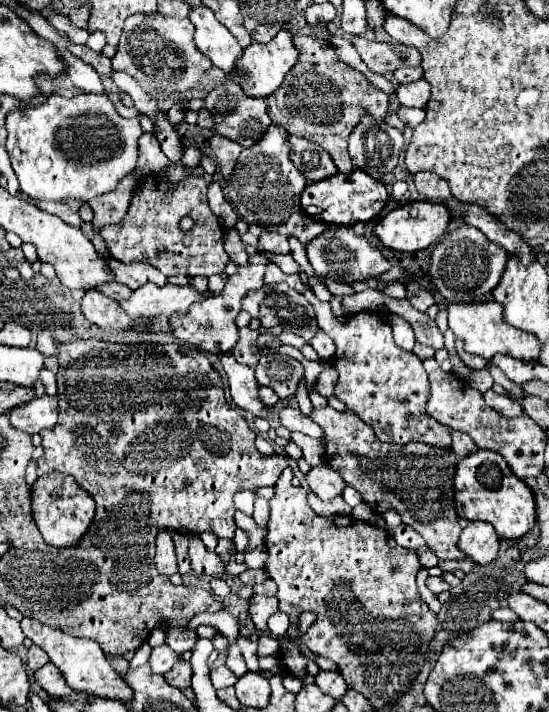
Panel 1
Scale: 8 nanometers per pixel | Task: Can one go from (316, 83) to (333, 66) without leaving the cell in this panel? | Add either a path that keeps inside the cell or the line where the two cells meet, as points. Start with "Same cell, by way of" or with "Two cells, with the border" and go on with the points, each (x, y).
Same cell, by way of (324, 77)

